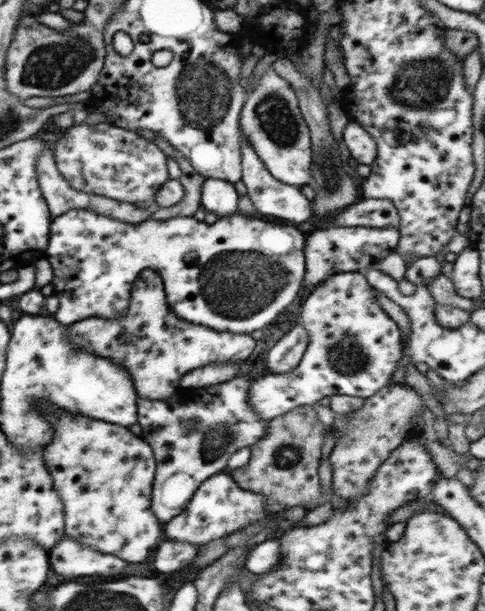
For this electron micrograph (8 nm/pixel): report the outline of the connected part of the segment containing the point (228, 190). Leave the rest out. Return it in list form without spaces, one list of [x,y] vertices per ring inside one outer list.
[[[206,177],[202,186],[201,207],[218,215],[219,219],[225,218],[237,212],[239,196],[232,182]]]

